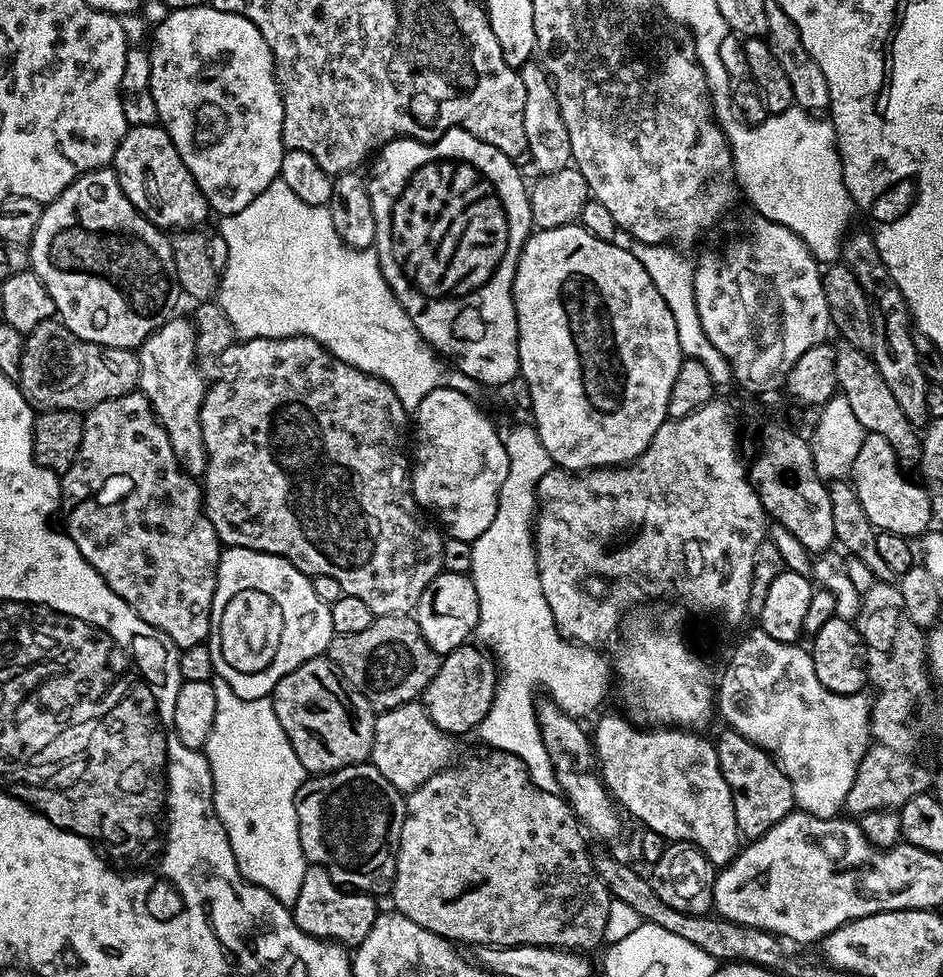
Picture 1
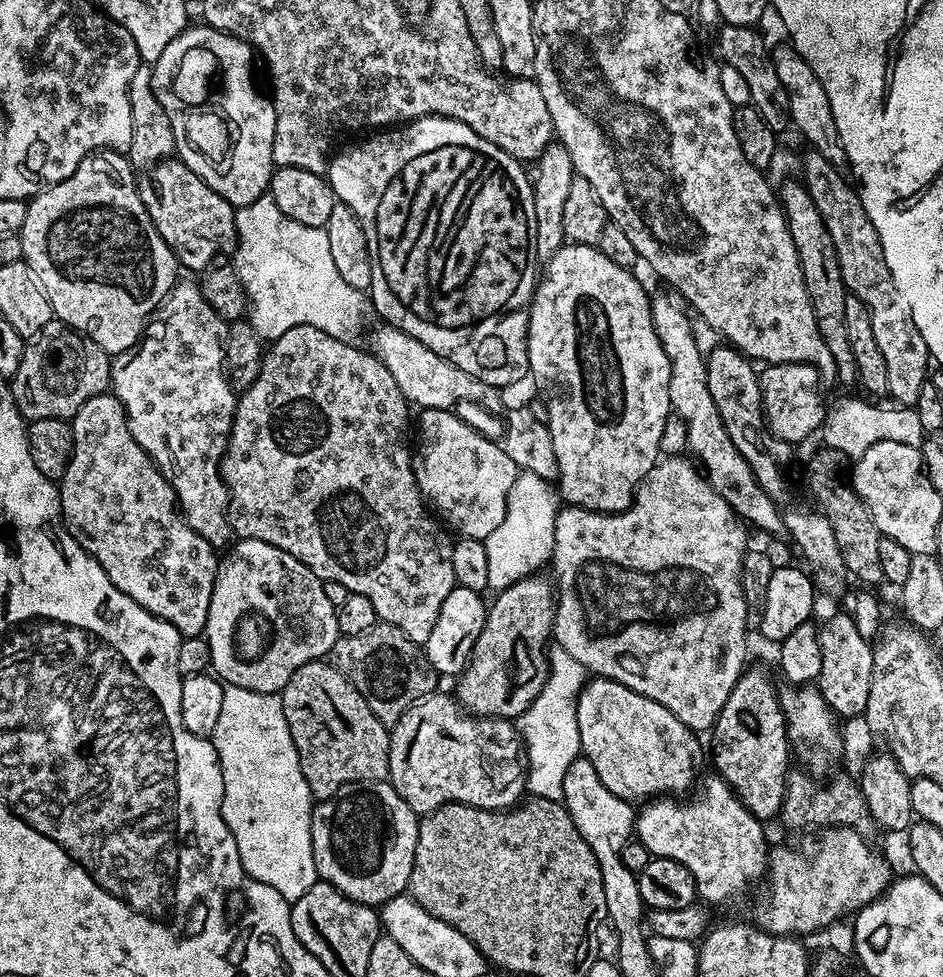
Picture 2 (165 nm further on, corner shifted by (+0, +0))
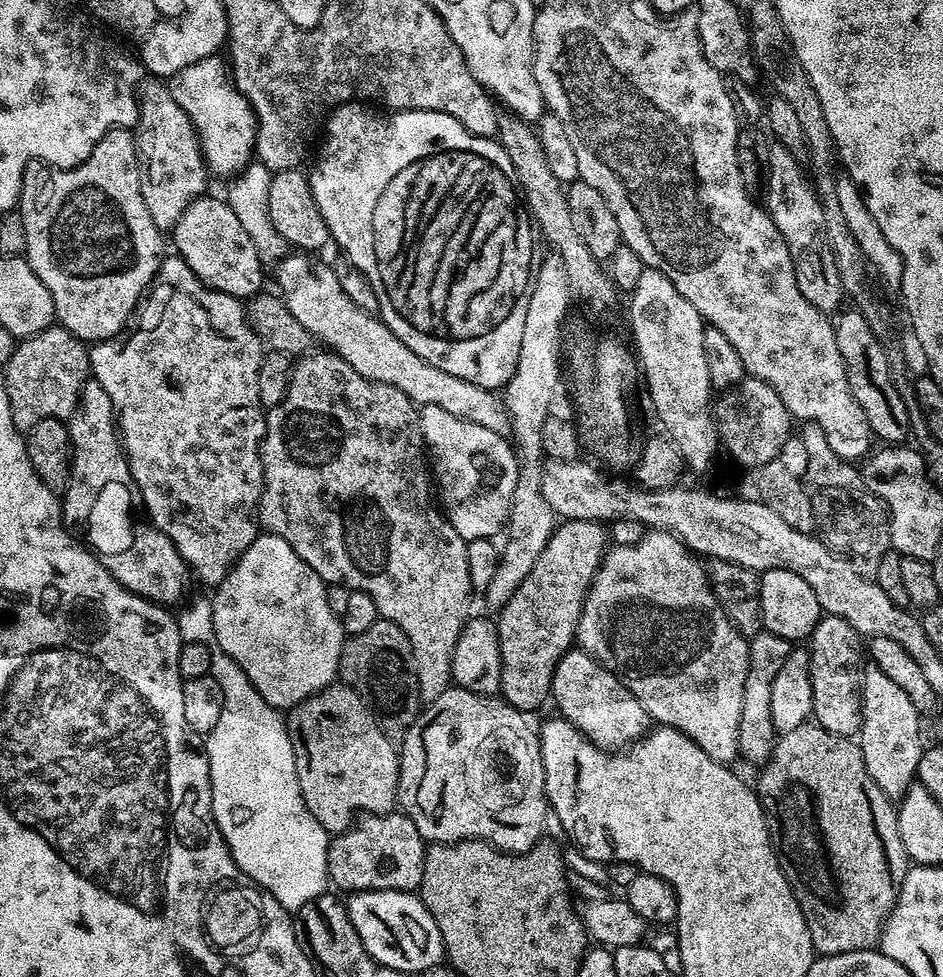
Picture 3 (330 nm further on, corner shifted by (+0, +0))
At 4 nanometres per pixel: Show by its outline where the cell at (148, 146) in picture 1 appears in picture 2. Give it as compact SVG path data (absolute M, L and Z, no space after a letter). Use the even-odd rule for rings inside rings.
M179 158L160 160L143 169L138 180L140 197L146 206L146 214L154 222L161 238L172 247L176 253L177 261L188 268L204 270L213 263L215 256L220 256L224 251L235 249L236 246L236 208L224 197L210 188L193 170Z

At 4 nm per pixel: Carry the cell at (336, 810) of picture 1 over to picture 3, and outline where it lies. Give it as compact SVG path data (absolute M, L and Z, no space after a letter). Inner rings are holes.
M403 812L361 814L345 832L337 832L329 839L328 878L344 894L374 890L410 892L419 889L422 882L425 851L425 840Z

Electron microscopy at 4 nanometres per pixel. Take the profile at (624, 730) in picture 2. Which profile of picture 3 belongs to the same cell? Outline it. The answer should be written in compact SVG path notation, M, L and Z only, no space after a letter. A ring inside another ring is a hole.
M569 650L558 662L554 670L550 696L553 701L556 699L556 704L560 707L559 715L574 725L591 744L596 744L599 748L627 748L649 731L650 721L642 702L638 702L636 695L613 672L603 668L593 656L589 656L583 650Z

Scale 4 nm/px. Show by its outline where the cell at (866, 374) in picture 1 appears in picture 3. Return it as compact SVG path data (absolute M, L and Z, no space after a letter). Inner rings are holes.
M770 143L770 170L766 185L766 207L778 234L790 250L790 262L794 266L794 278L802 298L810 302L825 314L836 314L841 311L846 297L842 290L842 278L838 278L838 265L834 263L834 254L830 242L826 242L826 214L822 214L820 199L816 197L815 187L806 171L805 165L786 150L786 146Z

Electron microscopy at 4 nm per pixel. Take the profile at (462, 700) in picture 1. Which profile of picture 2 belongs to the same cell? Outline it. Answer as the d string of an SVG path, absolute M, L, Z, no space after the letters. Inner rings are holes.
M533 574L495 593L496 601L487 605L488 617L484 629L472 651L472 662L455 681L455 699L465 712L501 720L520 717L538 698L550 671L550 641L552 623L556 620L556 590L553 581L544 574Z

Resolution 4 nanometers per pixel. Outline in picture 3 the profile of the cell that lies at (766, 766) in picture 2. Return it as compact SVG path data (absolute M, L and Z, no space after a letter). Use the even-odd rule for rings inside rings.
M762 630L748 640L746 690L742 690L742 718L738 718L738 734L740 735L740 756L756 764L755 766L763 765L778 739L770 718L770 689L774 686L774 678L778 670L782 670L782 662L786 662L793 647L793 641L767 630Z

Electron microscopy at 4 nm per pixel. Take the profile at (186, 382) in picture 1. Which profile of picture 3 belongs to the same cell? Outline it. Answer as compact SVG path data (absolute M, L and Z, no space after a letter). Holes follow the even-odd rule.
M179 254L165 255L164 261L160 264L160 269L156 272L155 278L152 279L152 286L148 289L143 300L136 305L136 311L132 313L132 319L126 325L126 335L112 336L109 340L102 340L93 343L90 348L90 372L97 382L102 386L102 390L106 390L106 394L110 394L110 402L112 403L112 412L116 415L116 430L120 437L121 444L124 445L124 457L128 459L128 465L132 471L134 482L140 491L140 499L143 507L148 507L147 519L150 521L153 528L157 528L162 534L166 534L166 538L170 538L170 542L174 542L174 546L178 550L178 554L187 562L191 575L196 576L204 584L215 586L220 584L226 574L230 574L230 570L242 558L242 554L246 554L246 550L253 542L256 541L258 535L258 517L256 514L256 505L260 503L260 495L264 489L264 467L260 461L260 445L264 442L264 430L266 427L266 410L261 406L258 398L258 378L260 377L260 367L266 355L266 348L261 343L259 337L256 336L254 330L248 324L248 314L245 305L236 297L230 294L222 294L218 290L214 290L210 286L206 286L194 274L194 270L190 270L190 266L186 266L184 259Z

